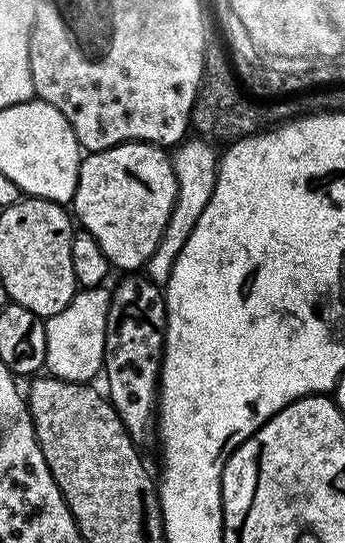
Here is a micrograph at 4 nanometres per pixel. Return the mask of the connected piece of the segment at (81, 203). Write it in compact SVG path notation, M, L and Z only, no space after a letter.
M126 142L108 150L88 153L80 161L73 214L78 225L92 234L97 244L101 244L101 252L105 252L116 271L135 272L150 263L157 244L163 238L165 224L169 224L176 200L177 176L172 155L164 147L152 146L150 142Z

